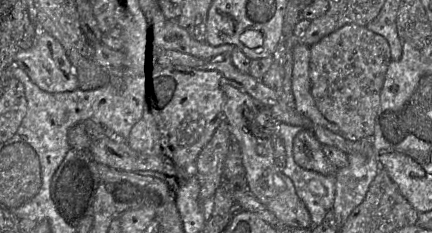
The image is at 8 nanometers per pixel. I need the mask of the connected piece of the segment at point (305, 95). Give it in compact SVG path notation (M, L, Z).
M297 40L293 48L292 92L296 110L314 124L334 133L340 133L338 126L328 121L318 110L310 87L310 48Z

